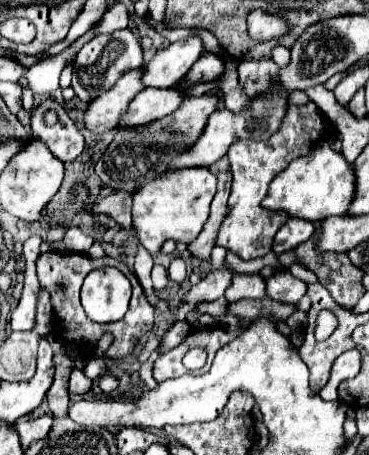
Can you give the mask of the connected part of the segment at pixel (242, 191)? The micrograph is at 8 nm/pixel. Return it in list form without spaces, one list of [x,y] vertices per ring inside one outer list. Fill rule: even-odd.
[[[308,102],[306,106],[290,106],[288,116],[284,118],[284,124],[276,136],[270,136],[266,142],[254,142],[254,140],[238,140],[228,150],[228,158],[232,164],[232,194],[228,200],[228,212],[226,218],[220,224],[216,246],[222,246],[226,250],[232,250],[242,260],[260,258],[270,252],[274,234],[278,228],[288,220],[284,212],[268,212],[260,206],[262,198],[266,196],[268,184],[276,174],[280,174],[292,160],[308,154],[316,140],[328,136],[332,132],[332,126],[328,124],[326,116],[316,108],[314,102]]]

